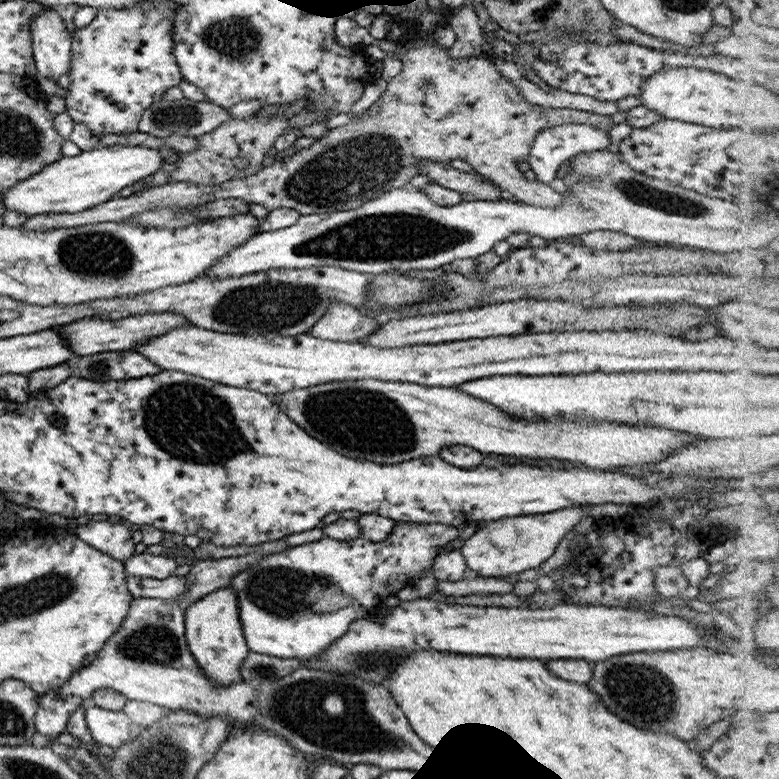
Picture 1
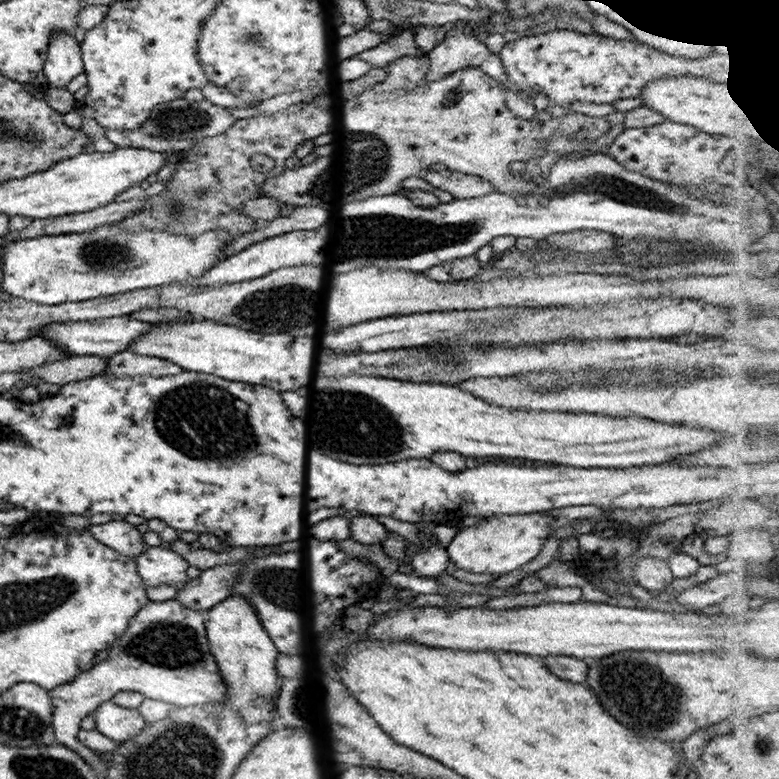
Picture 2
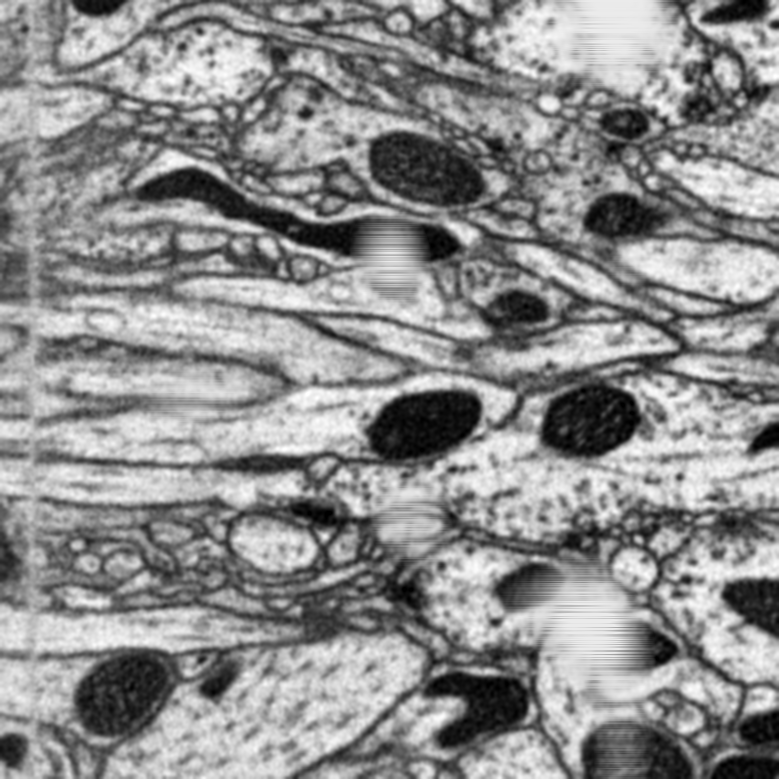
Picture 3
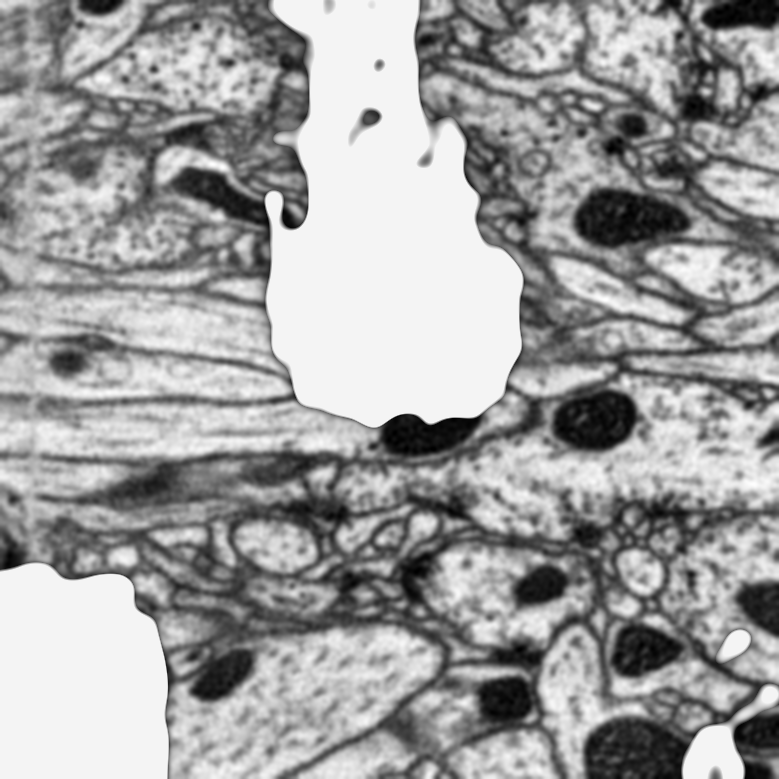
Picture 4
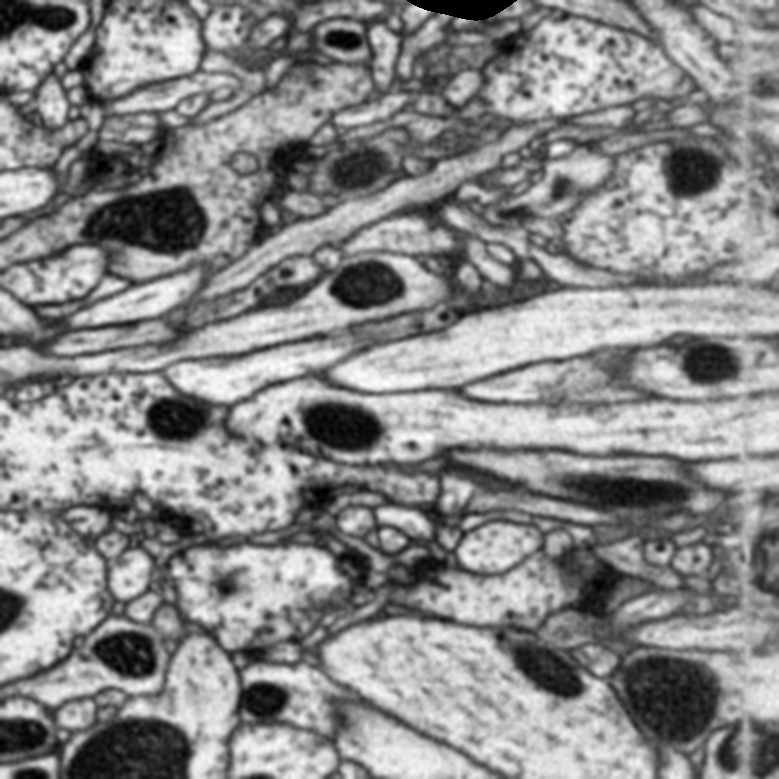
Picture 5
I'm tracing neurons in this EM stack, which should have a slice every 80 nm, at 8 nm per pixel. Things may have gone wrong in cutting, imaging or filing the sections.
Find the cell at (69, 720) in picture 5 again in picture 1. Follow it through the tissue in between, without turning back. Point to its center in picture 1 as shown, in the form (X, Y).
(112, 729)

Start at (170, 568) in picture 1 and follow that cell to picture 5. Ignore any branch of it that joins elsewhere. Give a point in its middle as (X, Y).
(128, 577)

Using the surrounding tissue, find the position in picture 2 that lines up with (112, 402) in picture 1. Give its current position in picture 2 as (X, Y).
(125, 402)

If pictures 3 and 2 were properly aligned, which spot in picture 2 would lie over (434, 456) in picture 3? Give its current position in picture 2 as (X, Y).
(330, 456)

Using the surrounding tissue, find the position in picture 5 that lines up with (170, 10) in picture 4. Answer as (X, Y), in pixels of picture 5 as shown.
(608, 10)

